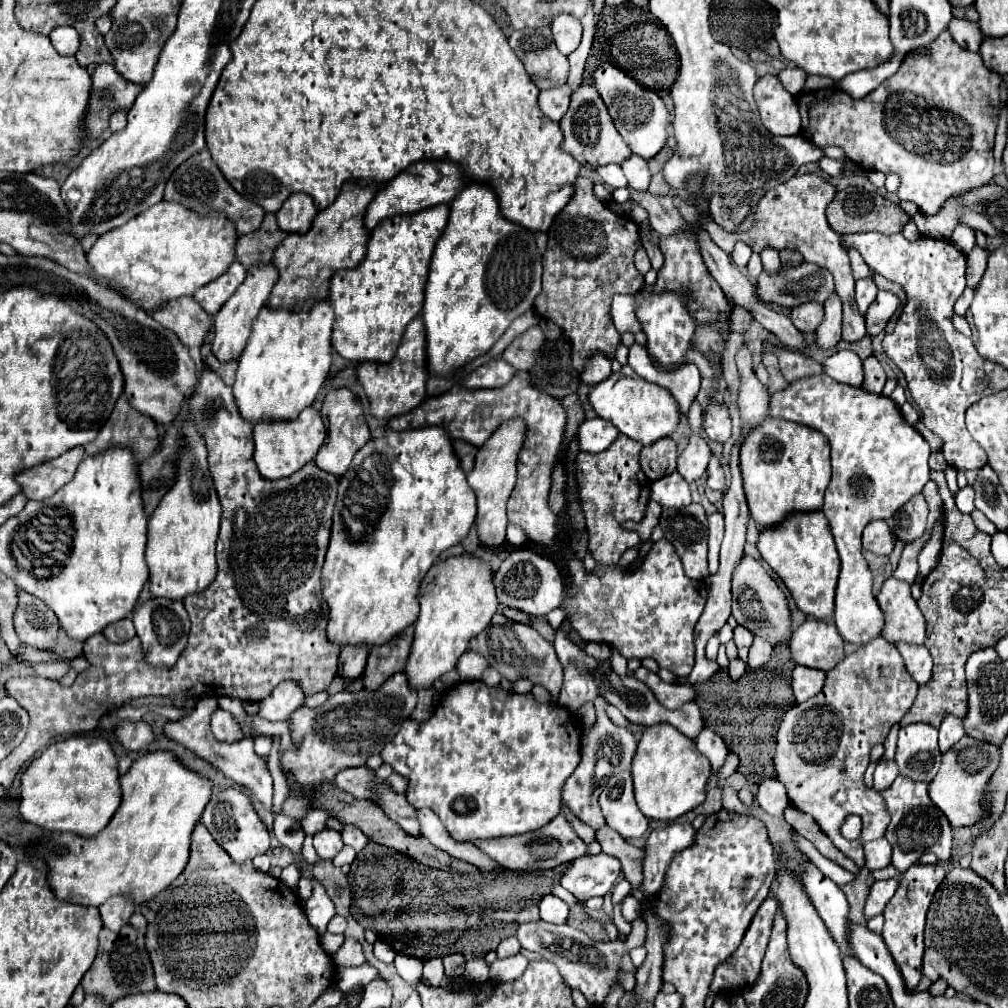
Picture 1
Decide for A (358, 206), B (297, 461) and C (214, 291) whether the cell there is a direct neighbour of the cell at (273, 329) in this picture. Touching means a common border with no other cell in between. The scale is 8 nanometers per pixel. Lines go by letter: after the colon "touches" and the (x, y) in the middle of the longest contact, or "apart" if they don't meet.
A: touches (295, 309)
B: touches (282, 419)
C: apart

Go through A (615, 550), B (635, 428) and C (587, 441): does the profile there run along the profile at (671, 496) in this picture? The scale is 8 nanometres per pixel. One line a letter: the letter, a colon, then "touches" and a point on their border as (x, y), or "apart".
A: touches (650, 490)
B: apart
C: apart

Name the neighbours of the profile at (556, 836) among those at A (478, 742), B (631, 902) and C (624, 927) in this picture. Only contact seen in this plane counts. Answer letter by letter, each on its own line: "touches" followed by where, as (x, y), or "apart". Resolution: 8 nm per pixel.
A: touches (517, 834)
B: apart
C: apart

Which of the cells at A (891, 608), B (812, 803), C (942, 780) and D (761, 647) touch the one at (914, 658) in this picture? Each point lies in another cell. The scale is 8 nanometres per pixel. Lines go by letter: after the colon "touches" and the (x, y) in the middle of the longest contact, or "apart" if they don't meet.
A: touches (909, 642)
B: touches (905, 665)
C: apart
D: apart

